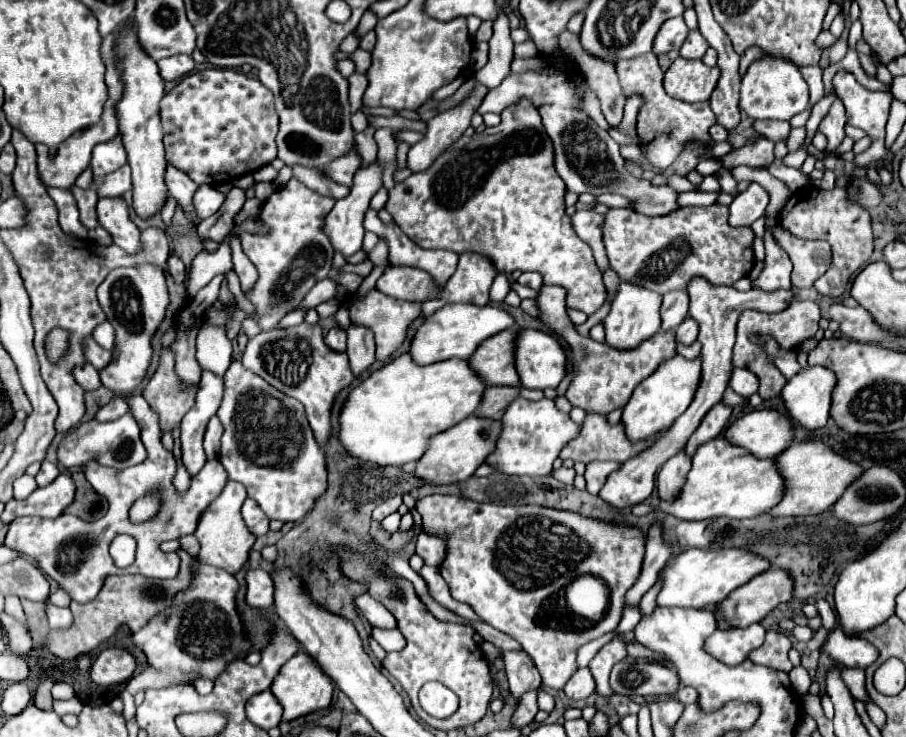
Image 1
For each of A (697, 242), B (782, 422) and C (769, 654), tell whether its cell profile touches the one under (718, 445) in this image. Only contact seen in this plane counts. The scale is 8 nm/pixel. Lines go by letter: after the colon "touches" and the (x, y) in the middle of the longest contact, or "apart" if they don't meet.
A: apart
B: touches (745, 448)
C: apart

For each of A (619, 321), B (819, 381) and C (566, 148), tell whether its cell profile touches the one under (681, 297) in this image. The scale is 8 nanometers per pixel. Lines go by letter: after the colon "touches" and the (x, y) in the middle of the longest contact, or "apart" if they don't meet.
A: touches (659, 314)
B: apart
C: apart

